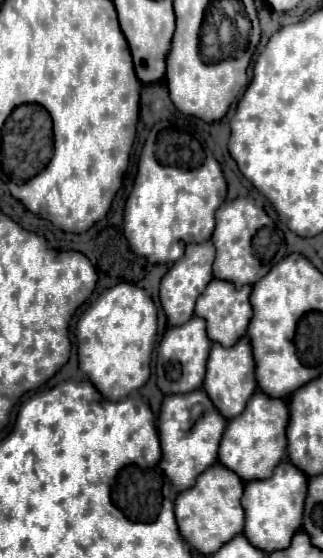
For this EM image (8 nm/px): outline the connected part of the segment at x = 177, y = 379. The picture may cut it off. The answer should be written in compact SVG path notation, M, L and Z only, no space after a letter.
M192 316L184 326L170 328L158 346L158 356L156 356L156 384L158 384L158 388L166 396L198 390L202 386L204 374L206 374L206 360L208 360L210 346L212 346L212 342L206 336L206 324L198 316Z

